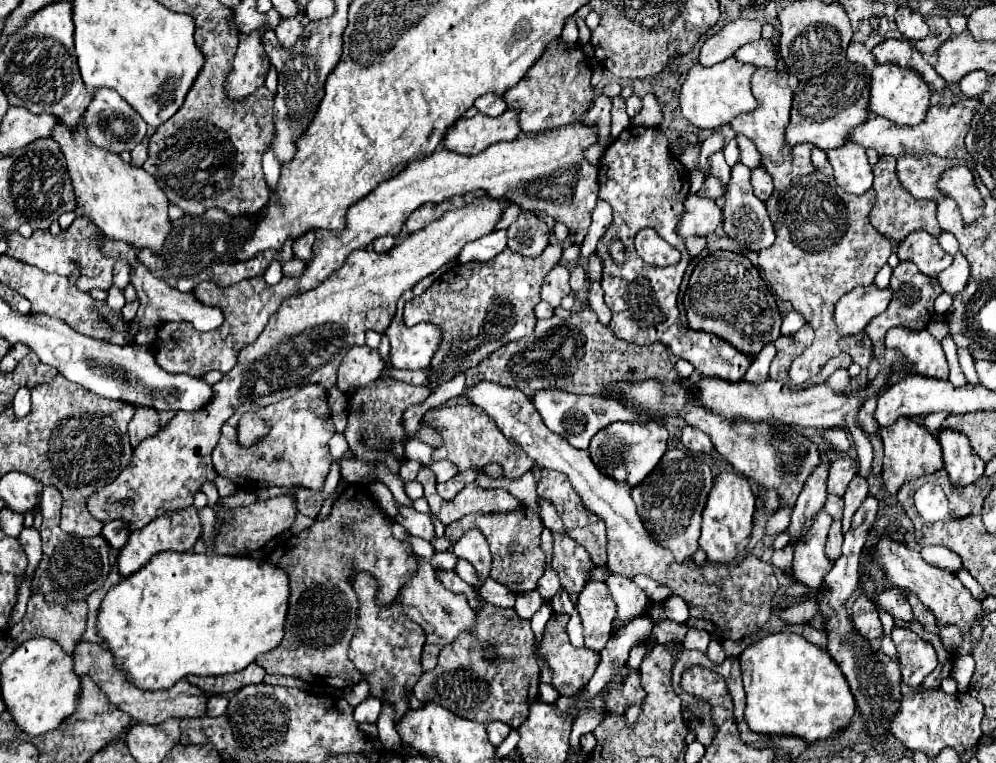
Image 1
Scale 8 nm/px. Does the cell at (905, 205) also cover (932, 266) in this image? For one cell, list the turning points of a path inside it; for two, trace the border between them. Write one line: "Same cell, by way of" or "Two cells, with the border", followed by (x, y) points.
Two cells, with the border (898, 243), (916, 230), (929, 232), (937, 237)

